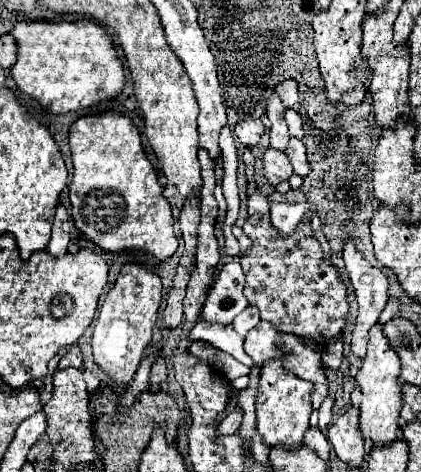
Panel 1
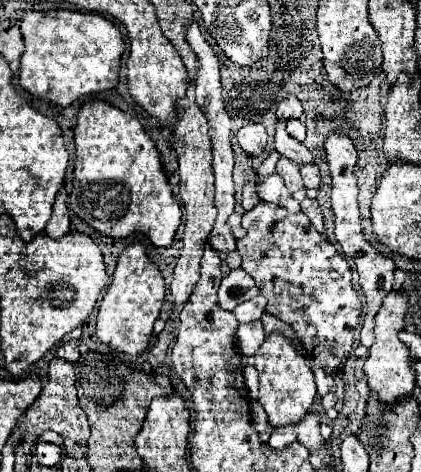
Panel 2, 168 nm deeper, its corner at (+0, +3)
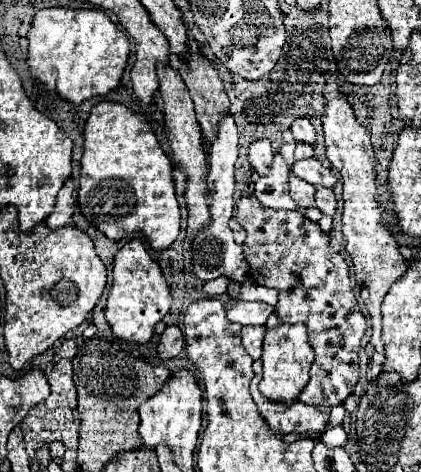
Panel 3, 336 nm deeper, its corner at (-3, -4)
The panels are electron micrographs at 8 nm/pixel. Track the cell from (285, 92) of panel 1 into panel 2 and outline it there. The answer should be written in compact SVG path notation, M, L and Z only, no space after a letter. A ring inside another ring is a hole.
M288 96L286 100L280 102L278 110L276 110L276 116L280 120L290 120L290 118L300 118L304 114L304 108L300 104L300 100L296 96Z

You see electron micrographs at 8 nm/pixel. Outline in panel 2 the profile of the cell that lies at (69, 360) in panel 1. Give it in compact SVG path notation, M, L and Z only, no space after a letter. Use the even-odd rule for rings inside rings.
M68 340L68 342L60 344L56 348L56 356L64 358L66 362L76 362L78 356L80 356L80 352L78 352L78 340Z

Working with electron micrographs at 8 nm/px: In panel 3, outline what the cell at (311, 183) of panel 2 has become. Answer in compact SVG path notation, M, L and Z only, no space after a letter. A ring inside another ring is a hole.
M319 185L319 187L315 189L315 207L321 209L321 213L333 215L333 213L335 213L335 207L337 207L333 189L329 189L329 187L321 187L321 185Z

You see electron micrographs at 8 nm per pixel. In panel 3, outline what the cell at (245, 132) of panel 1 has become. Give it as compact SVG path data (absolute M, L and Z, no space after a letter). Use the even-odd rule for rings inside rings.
M257 139L249 145L249 163L259 175L267 175L273 163L273 149L269 139Z

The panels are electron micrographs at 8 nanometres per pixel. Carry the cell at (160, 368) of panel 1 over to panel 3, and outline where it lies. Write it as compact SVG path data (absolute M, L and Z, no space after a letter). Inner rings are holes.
M171 325L161 335L161 341L159 341L159 357L161 359L179 357L181 351L183 351L183 347L185 347L185 339L183 339L181 329L177 325Z

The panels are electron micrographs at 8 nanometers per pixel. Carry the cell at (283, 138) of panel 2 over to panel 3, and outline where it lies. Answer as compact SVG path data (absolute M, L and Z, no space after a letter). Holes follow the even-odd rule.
M309 157L309 159L301 159L301 161L295 161L293 167L291 167L293 175L305 179L307 183L313 183L313 185L325 185L325 187L333 187L337 177L333 175L331 169L323 167L317 159Z

